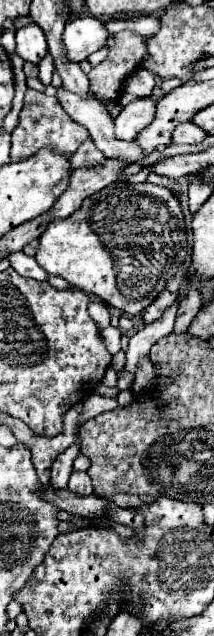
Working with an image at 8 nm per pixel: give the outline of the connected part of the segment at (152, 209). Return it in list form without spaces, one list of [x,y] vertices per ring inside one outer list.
[[[149,182],[109,184],[105,190],[85,198],[81,208],[75,210],[69,218],[53,220],[41,234],[39,242],[41,244],[35,258],[47,274],[57,274],[71,286],[81,288],[87,294],[95,294],[109,306],[119,308],[131,316],[139,316],[157,298],[157,294],[165,290],[167,282],[185,262],[189,250],[179,198],[171,190]]]

